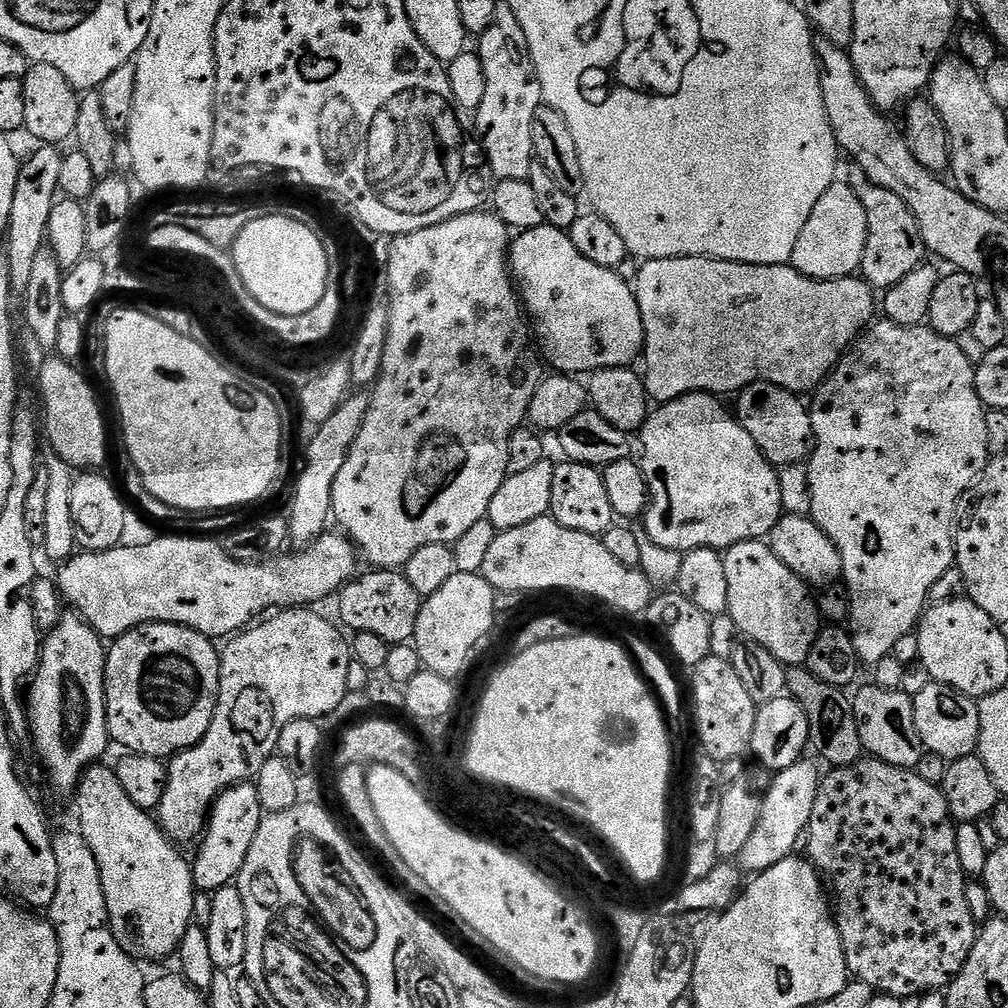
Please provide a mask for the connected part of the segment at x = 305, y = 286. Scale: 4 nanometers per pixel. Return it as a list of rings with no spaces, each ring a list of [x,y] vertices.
[[[260,214],[256,221],[250,222],[238,234],[236,243],[230,248],[232,261],[236,264],[236,274],[243,291],[252,295],[266,310],[279,316],[297,316],[306,314],[306,310],[314,310],[318,302],[322,302],[322,294],[326,294],[328,278],[328,260],[323,248],[321,233],[304,226],[302,222],[291,220],[277,214]]]

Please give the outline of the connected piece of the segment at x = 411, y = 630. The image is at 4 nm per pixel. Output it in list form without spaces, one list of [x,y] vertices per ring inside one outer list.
[[[368,570],[365,576],[360,574],[349,580],[340,589],[338,599],[339,623],[345,629],[352,628],[353,633],[378,634],[378,638],[382,638],[390,646],[407,644],[416,635],[422,597],[418,590],[414,590],[414,586],[410,586],[410,582],[406,582],[403,571]]]

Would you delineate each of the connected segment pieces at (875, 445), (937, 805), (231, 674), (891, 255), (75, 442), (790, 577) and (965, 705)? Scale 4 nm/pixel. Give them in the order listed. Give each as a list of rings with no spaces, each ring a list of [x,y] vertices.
[[[886,318],[877,319],[856,337],[824,383],[815,389],[812,398],[810,411],[814,443],[806,461],[808,493],[812,503],[810,515],[813,522],[828,535],[830,542],[834,542],[838,554],[842,556],[842,584],[848,594],[847,623],[850,625],[854,650],[861,665],[871,666],[892,655],[897,641],[915,633],[921,616],[929,607],[928,595],[934,582],[938,582],[938,578],[942,578],[942,574],[946,574],[946,570],[953,568],[956,563],[956,507],[962,494],[979,480],[990,459],[986,446],[986,409],[978,398],[976,369],[953,337],[938,334],[927,326],[898,326]]]
[[[861,758],[855,760],[845,768],[832,768],[831,771],[821,779],[818,786],[818,798],[814,798],[814,811],[810,813],[810,822],[806,833],[806,844],[808,840],[807,859],[821,873],[823,879],[836,891],[834,896],[834,915],[836,925],[842,938],[842,950],[846,954],[846,966],[849,973],[859,983],[870,986],[877,993],[886,996],[899,996],[901,998],[919,998],[925,992],[938,992],[947,989],[952,980],[966,966],[966,958],[970,958],[970,950],[976,941],[978,923],[971,916],[970,906],[966,902],[966,875],[958,860],[957,843],[955,834],[957,825],[952,819],[948,803],[944,797],[941,786],[930,786],[911,768],[899,768],[890,766],[881,760]]]
[[[297,606],[295,608],[285,608],[277,611],[275,614],[264,618],[269,618],[269,620],[261,619],[259,622],[253,623],[251,626],[243,629],[239,634],[233,635],[231,639],[225,643],[229,644],[226,645],[225,648],[222,648],[220,652],[220,693],[216,699],[216,709],[214,710],[214,718],[210,722],[210,730],[204,735],[200,743],[194,745],[192,748],[187,748],[185,752],[177,752],[175,756],[171,757],[170,763],[168,764],[168,781],[166,782],[166,788],[162,794],[162,800],[158,809],[158,823],[164,835],[177,845],[185,846],[184,844],[190,843],[191,840],[196,842],[203,837],[208,813],[212,810],[212,803],[214,803],[227,788],[232,788],[238,784],[251,781],[258,774],[258,770],[262,770],[262,766],[265,762],[276,752],[276,743],[282,734],[282,726],[286,726],[286,722],[294,722],[295,720],[316,720],[320,715],[328,715],[338,706],[345,694],[349,692],[347,688],[347,674],[349,673],[349,667],[353,660],[349,641],[346,639],[346,636],[344,640],[343,634],[345,635],[345,633],[341,631],[335,623],[332,625],[326,617],[319,616],[318,613],[311,611],[314,610],[308,606]]]
[[[849,167],[846,182],[858,194],[858,202],[866,210],[866,222],[868,223],[868,237],[866,238],[866,250],[862,254],[859,275],[867,284],[876,290],[893,288],[910,270],[920,267],[926,260],[926,249],[922,242],[922,234],[918,230],[918,222],[914,214],[898,198],[898,194],[890,194],[890,190],[882,190],[860,168]]]
[[[59,358],[48,360],[40,368],[40,396],[44,399],[42,408],[42,428],[46,433],[46,440],[50,443],[51,451],[70,465],[73,470],[103,469],[104,459],[108,456],[108,432],[104,429],[104,416],[100,413],[100,404],[88,385],[88,380],[76,369],[75,363]]]
[[[764,540],[738,542],[723,557],[726,582],[730,586],[727,615],[734,618],[737,633],[766,646],[785,666],[803,665],[818,631],[818,604],[808,585],[798,579]]]
[[[933,682],[912,697],[914,722],[927,751],[938,754],[946,761],[966,758],[977,751],[980,742],[980,706],[973,697],[962,694],[945,684]]]

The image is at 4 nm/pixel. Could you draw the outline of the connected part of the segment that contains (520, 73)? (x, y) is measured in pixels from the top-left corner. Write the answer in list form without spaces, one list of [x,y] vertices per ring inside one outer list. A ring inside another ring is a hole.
[[[506,2],[497,3],[494,22],[490,22],[490,30],[478,37],[478,44],[482,70],[486,73],[486,95],[474,119],[484,159],[496,180],[527,180],[534,159],[534,110],[542,106],[542,97],[526,34],[522,34],[522,26],[518,26],[518,18],[514,18],[514,10]]]

